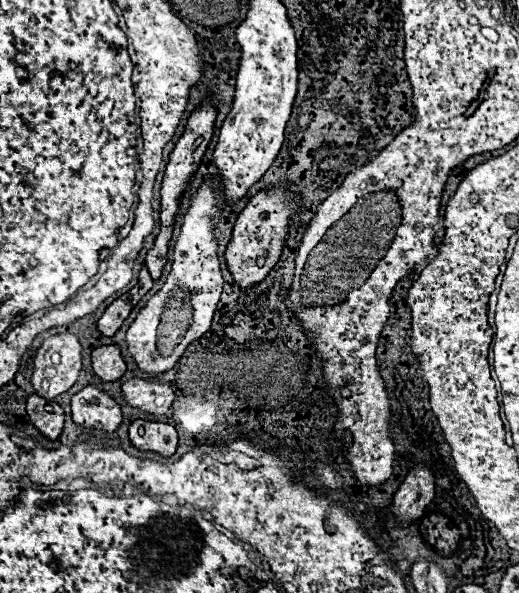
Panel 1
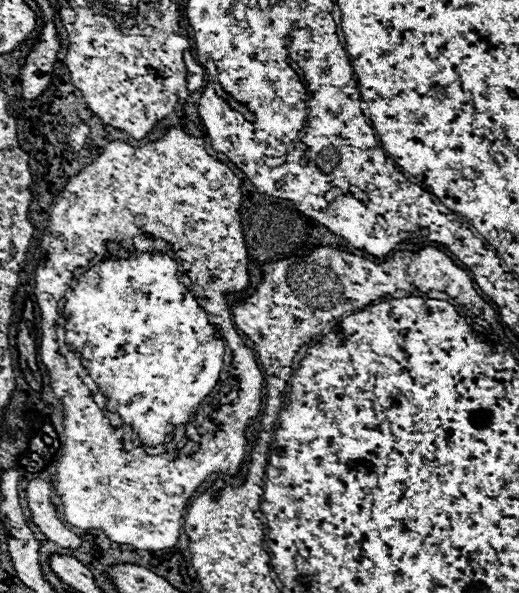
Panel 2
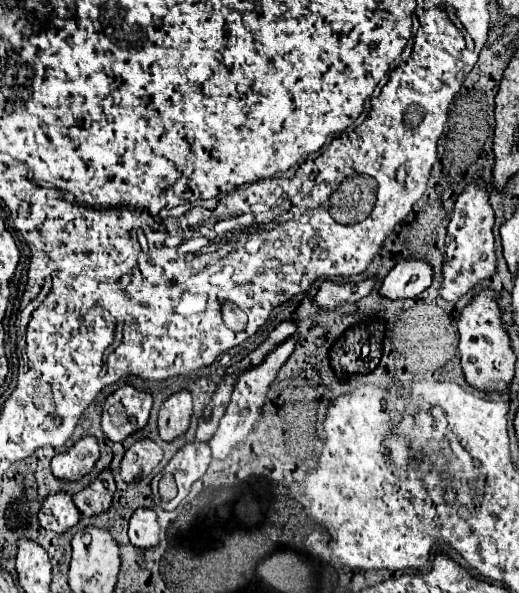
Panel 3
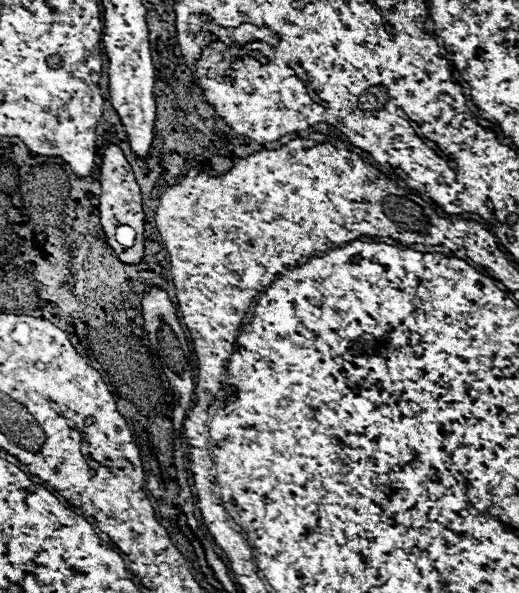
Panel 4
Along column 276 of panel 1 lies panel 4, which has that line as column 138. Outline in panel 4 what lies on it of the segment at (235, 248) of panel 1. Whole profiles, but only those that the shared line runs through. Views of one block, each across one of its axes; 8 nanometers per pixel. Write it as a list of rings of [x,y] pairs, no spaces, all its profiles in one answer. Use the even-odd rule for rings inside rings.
[[[108,144],[102,152],[102,164],[100,164],[100,186],[102,186],[102,194],[100,194],[100,222],[106,234],[106,240],[110,244],[110,248],[116,252],[116,256],[124,262],[124,264],[138,264],[144,256],[144,212],[142,212],[142,196],[140,196],[140,188],[136,182],[136,176],[132,172],[132,166],[128,164],[124,152],[120,150],[120,146],[116,144]],[[128,224],[136,230],[136,242],[132,248],[126,248],[122,244],[118,244],[114,240],[114,232],[118,226]]]

